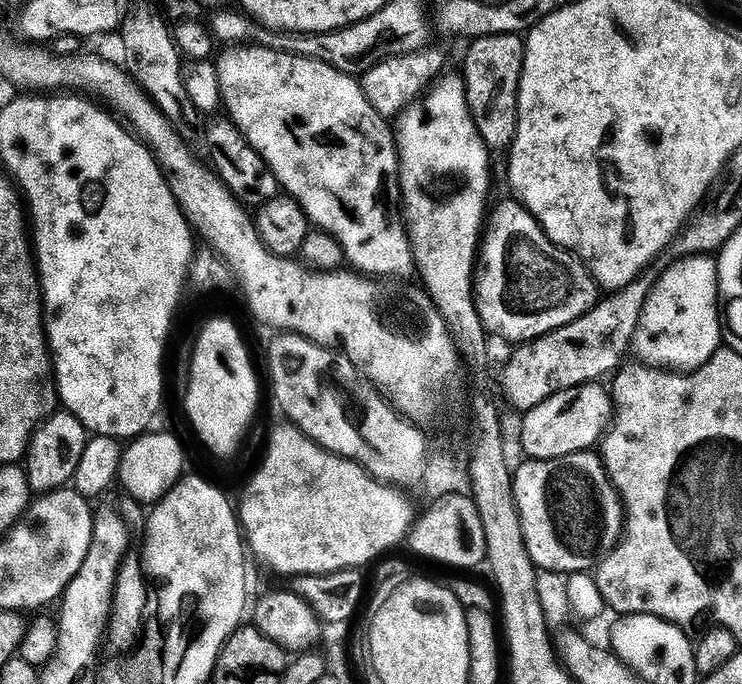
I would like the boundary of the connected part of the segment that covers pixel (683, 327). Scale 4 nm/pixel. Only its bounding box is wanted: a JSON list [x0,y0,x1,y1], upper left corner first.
[630,254,722,374]

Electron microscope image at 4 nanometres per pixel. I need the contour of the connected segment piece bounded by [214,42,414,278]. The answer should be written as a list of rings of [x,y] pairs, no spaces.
[[[255,42],[241,43],[239,46],[228,46],[220,57],[215,57],[218,86],[220,87],[220,99],[227,119],[238,126],[248,144],[254,146],[254,150],[260,152],[260,157],[268,163],[268,169],[276,175],[281,189],[292,199],[298,201],[302,210],[308,215],[309,221],[321,232],[326,232],[340,243],[344,249],[344,259],[355,271],[367,274],[373,278],[388,278],[384,276],[404,276],[414,268],[412,258],[412,244],[408,241],[406,225],[399,215],[388,217],[388,203],[398,192],[398,173],[400,159],[396,157],[396,138],[391,123],[370,102],[364,93],[364,85],[355,75],[348,75],[333,68],[326,61],[316,60],[313,57],[296,55],[294,53],[279,52],[276,49],[261,47]]]

